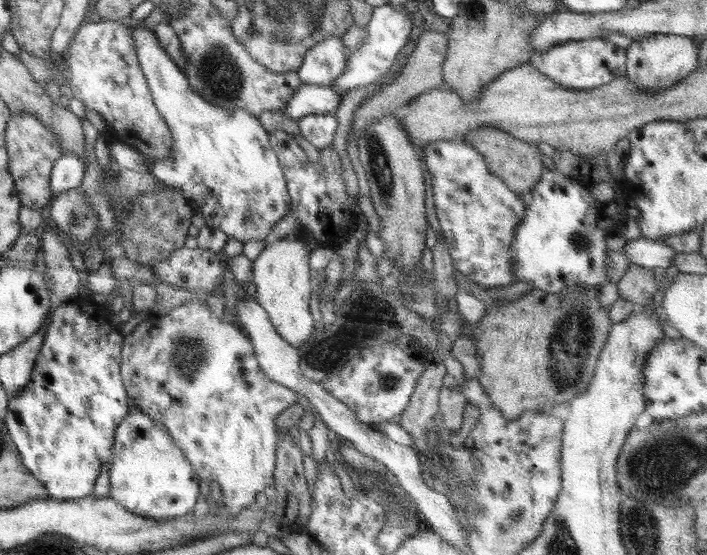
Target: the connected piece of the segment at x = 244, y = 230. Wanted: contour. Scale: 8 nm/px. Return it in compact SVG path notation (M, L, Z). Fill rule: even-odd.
M130 18L126 21L132 39L134 40L137 60L147 81L147 88L152 95L158 112L162 115L166 125L172 133L173 152L169 160L154 164L151 172L163 184L179 192L194 212L204 217L208 227L214 227L236 238L243 243L252 240L262 240L269 237L274 224L291 212L291 196L287 191L287 184L282 167L269 142L269 132L250 111L234 107L226 109L204 99L192 89L183 70L159 46L155 30L148 28L144 22L130 25Z

